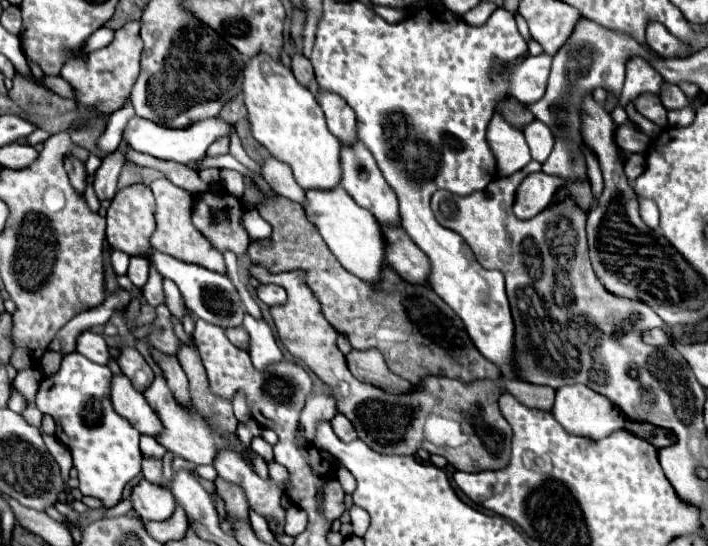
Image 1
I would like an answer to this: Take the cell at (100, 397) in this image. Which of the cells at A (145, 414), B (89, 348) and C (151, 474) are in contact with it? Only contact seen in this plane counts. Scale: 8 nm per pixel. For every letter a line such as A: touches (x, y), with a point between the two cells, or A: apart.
A: touches (116, 411)
B: touches (90, 359)
C: touches (140, 463)

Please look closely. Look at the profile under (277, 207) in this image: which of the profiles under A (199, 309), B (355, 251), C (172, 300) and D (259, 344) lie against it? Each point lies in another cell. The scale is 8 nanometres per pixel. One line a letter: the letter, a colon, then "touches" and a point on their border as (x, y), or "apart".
A: apart
B: touches (334, 254)
C: apart
D: apart

